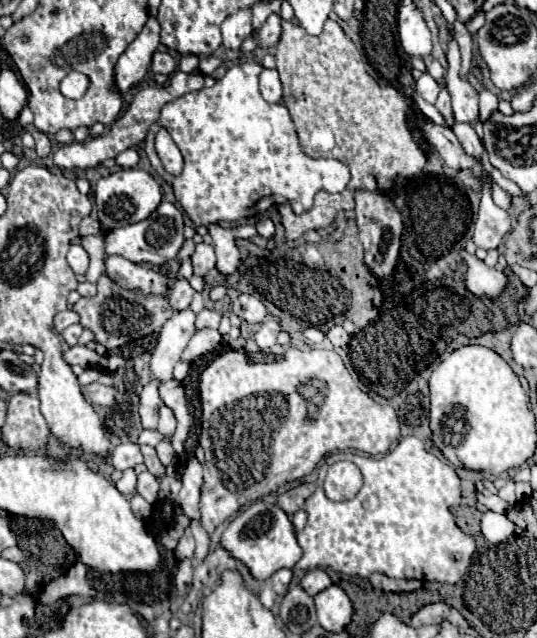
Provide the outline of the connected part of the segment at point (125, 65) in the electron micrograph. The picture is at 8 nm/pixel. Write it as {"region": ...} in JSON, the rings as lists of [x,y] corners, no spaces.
{"region":[[[151,17],[143,31],[137,35],[137,39],[125,49],[125,53],[117,59],[115,71],[113,71],[113,91],[125,95],[135,83],[139,83],[149,65],[151,57],[159,47],[159,23],[155,17]]]}

